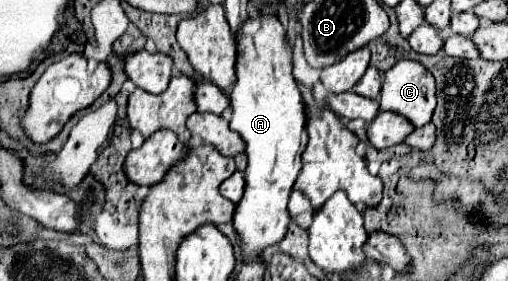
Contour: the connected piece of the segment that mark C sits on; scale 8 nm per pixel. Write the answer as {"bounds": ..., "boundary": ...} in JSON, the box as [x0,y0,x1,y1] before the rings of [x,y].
{"bounds":[379,61,435,127],"boundary":[[[399,61],[389,71],[385,71],[383,87],[379,93],[379,111],[393,111],[409,119],[415,127],[423,127],[431,121],[435,109],[435,79],[417,61]]]}

